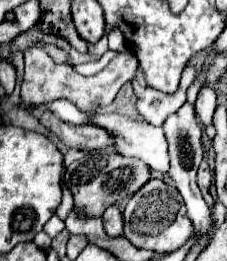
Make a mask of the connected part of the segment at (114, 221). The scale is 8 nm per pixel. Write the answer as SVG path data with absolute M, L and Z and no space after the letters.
M109 206L103 212L103 226L105 226L105 232L109 236L123 234L123 218L121 218L121 212L119 212L117 206Z

